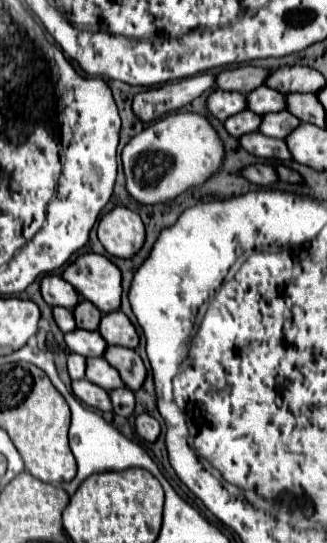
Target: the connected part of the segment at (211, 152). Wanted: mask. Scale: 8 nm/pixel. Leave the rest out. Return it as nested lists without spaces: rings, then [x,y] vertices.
[[[180,111],[162,117],[128,141],[122,151],[122,165],[128,193],[142,205],[158,205],[176,199],[180,193],[200,187],[220,171],[224,143],[212,123],[198,113]]]

